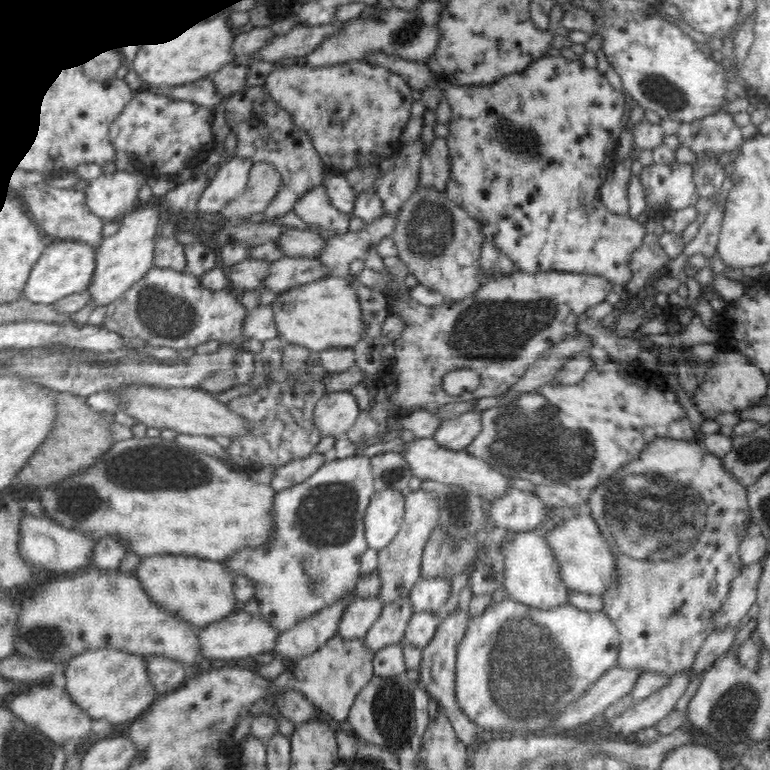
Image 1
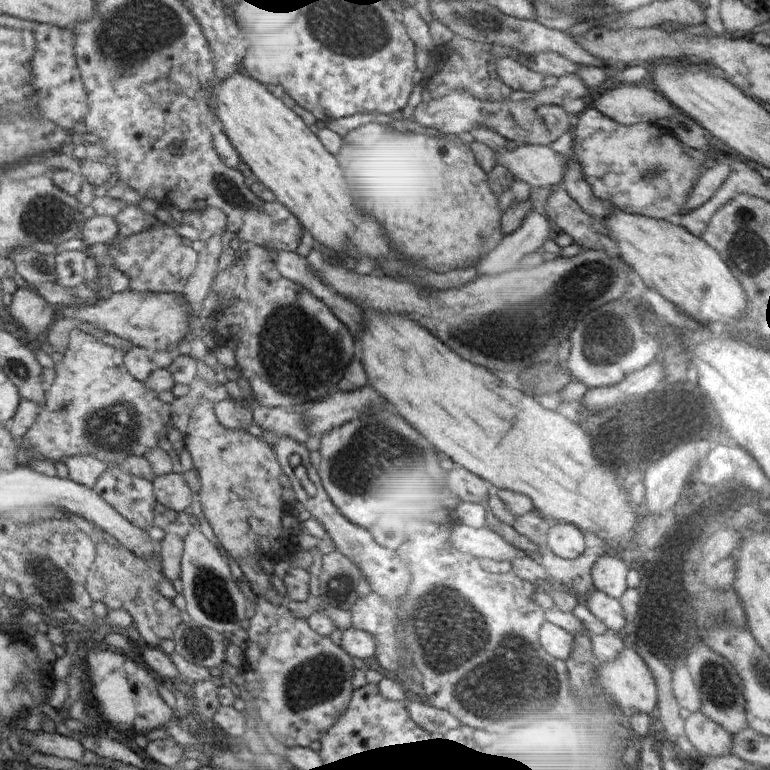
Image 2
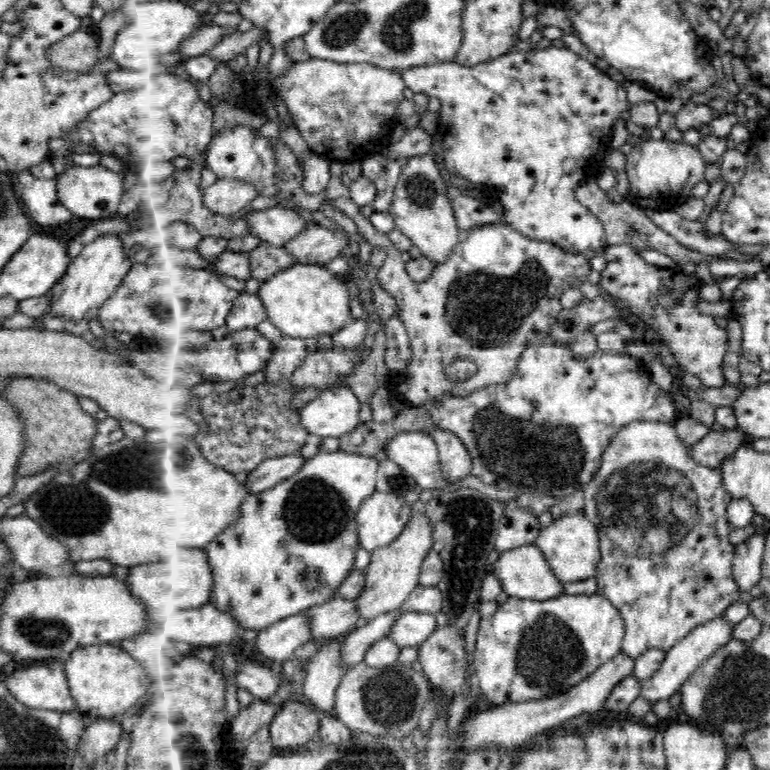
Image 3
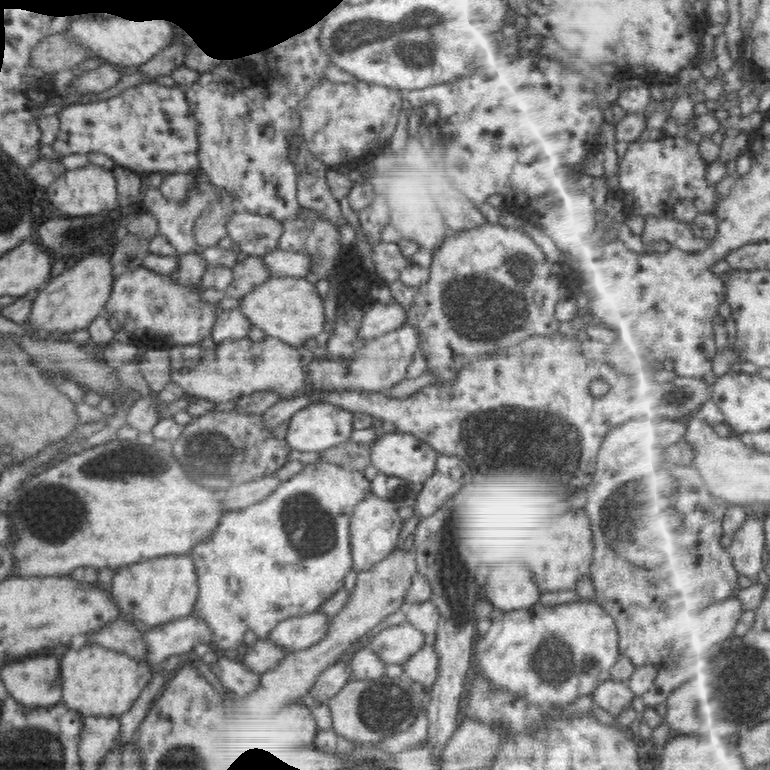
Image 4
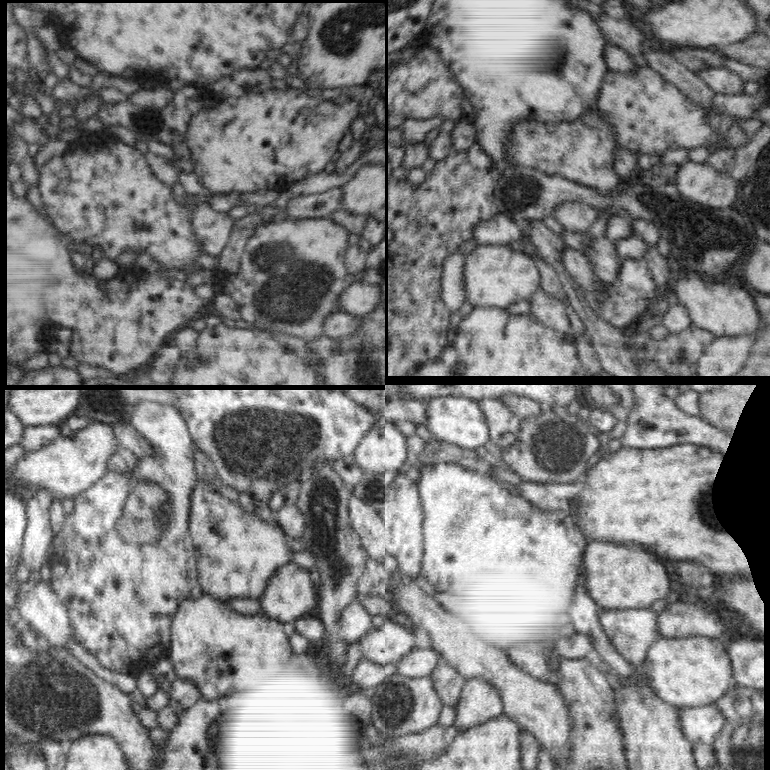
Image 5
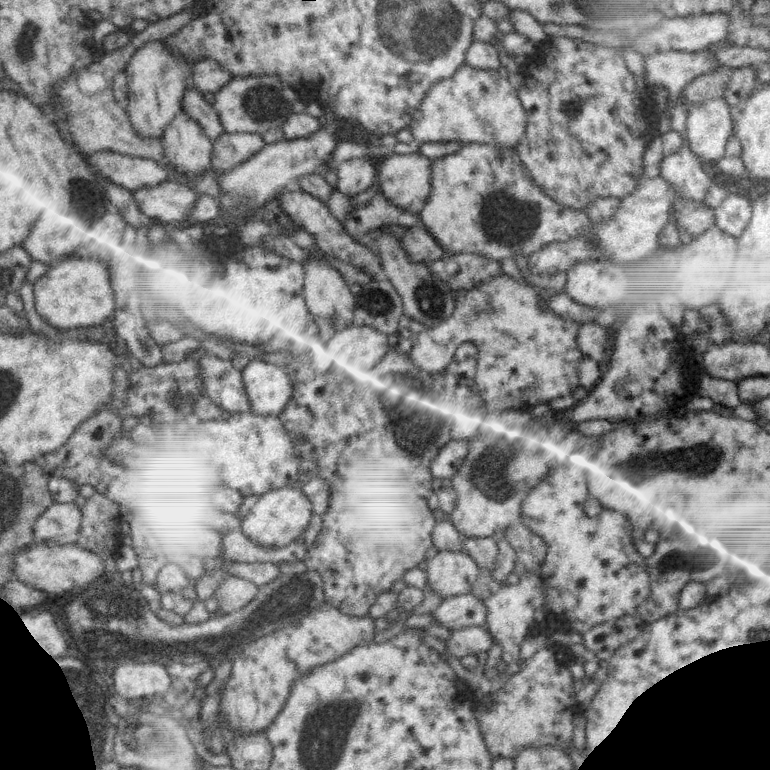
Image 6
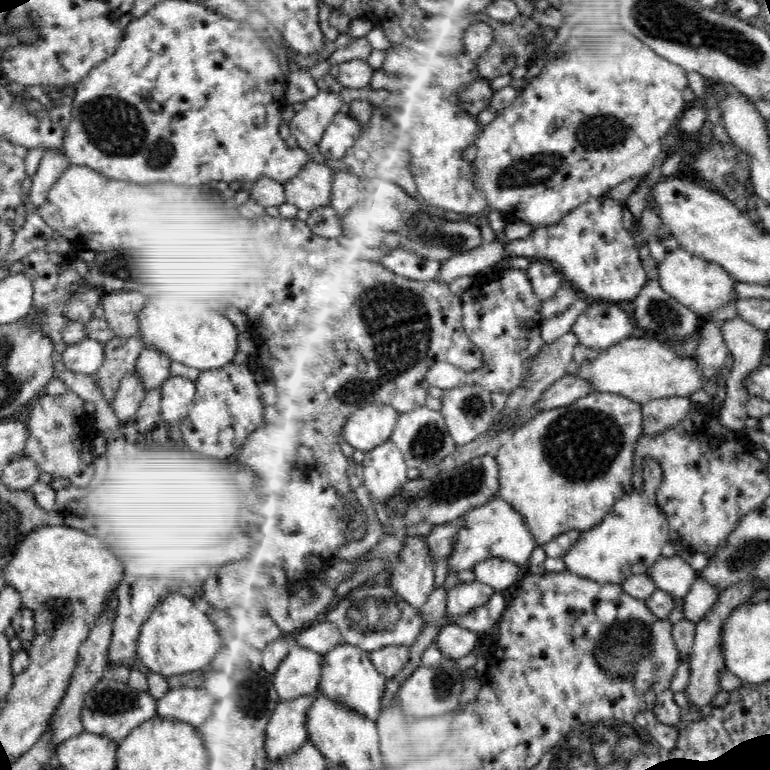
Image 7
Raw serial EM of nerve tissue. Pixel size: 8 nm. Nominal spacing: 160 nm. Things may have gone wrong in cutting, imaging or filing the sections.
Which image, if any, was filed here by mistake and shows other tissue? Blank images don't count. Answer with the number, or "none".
2

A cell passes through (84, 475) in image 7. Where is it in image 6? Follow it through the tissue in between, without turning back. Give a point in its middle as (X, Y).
(99, 518)

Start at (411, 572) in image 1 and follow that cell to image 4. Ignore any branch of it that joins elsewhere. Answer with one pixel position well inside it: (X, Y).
(380, 592)

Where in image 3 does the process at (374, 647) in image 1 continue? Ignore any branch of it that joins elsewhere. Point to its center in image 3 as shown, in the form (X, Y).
(354, 649)

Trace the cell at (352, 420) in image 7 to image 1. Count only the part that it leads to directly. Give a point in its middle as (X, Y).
(428, 461)

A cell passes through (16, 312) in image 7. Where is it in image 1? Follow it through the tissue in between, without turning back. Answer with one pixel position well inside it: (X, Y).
(110, 197)

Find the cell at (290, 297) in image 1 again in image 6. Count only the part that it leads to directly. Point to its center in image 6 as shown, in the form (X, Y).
(281, 516)

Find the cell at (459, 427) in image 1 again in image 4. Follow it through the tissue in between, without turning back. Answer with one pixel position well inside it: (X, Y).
(451, 474)

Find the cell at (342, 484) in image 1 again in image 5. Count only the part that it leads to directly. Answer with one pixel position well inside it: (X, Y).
(493, 548)

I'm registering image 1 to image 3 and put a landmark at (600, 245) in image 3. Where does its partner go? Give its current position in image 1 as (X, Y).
(599, 265)

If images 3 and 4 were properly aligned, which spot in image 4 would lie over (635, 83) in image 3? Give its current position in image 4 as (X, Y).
(632, 81)

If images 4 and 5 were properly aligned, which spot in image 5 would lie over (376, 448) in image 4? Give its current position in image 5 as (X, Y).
(388, 446)

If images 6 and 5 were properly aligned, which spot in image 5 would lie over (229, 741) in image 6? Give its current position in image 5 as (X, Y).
(656, 92)

